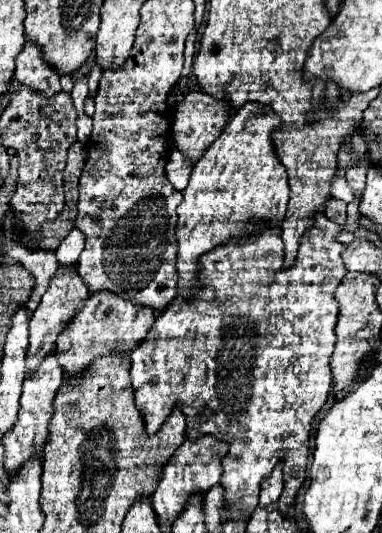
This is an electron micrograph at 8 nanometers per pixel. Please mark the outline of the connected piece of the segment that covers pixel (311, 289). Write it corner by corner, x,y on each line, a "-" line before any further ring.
324,213
314,215
314,225
302,235
298,255
288,269
284,269
280,225
266,227
260,221
250,223
256,225
252,233
232,237
200,257
200,287
190,297
174,297
168,307
158,311
148,337
130,351
136,409
140,409
146,421
146,433
156,433
172,407
178,407
186,415
186,435
190,439
212,433
228,441
230,449
224,457
224,477
220,481
224,487
224,507
232,505
246,515
258,503
260,481
272,473
278,461
285,462
284,470
304,469
302,479
288,483
288,497
282,497
282,511
288,511
300,481
306,479
312,421
326,403
332,387
330,357
336,343
334,327
338,315
334,291
346,275
342,263
346,245
336,241
344,227
330,221

